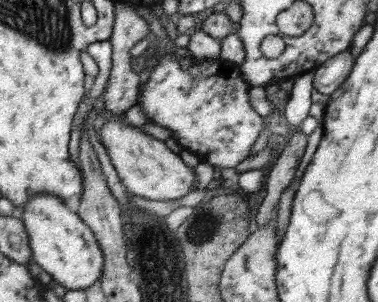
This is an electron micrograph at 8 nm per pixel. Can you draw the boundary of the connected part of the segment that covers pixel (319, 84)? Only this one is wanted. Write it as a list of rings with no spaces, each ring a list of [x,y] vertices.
[[[344,51],[332,59],[328,59],[315,70],[315,89],[326,95],[336,92],[336,89],[342,87],[344,81],[348,79],[352,63],[354,63],[354,57],[349,51]]]

